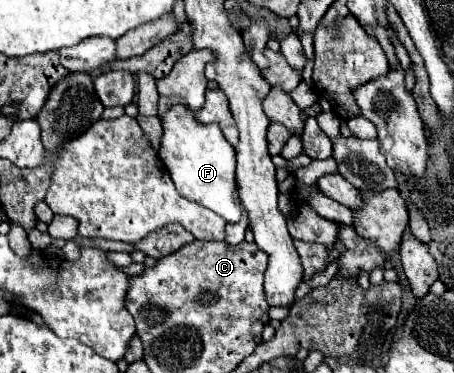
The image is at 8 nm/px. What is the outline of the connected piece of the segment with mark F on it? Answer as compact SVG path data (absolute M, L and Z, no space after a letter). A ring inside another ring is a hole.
M181 104L171 106L171 110L163 116L163 136L159 158L167 166L171 180L181 196L193 200L227 222L239 222L247 212L235 202L233 194L237 192L235 180L235 148L225 140L217 124L199 124L195 116L189 116Z

